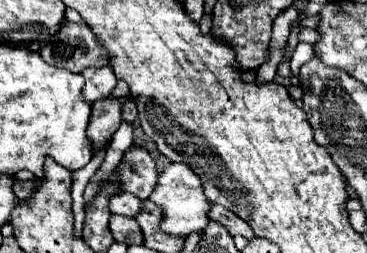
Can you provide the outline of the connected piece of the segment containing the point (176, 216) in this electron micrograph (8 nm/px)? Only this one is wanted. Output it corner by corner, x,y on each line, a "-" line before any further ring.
170,163
158,177
158,185
152,191
150,199
162,207
164,211
164,221
162,221
162,229
166,233
172,233
174,237
186,237
198,229
204,229
208,225
208,209
210,203
204,197
204,189
202,189
202,181
200,177
196,177
196,173
192,173
192,169
188,169
188,165
180,165
180,163

